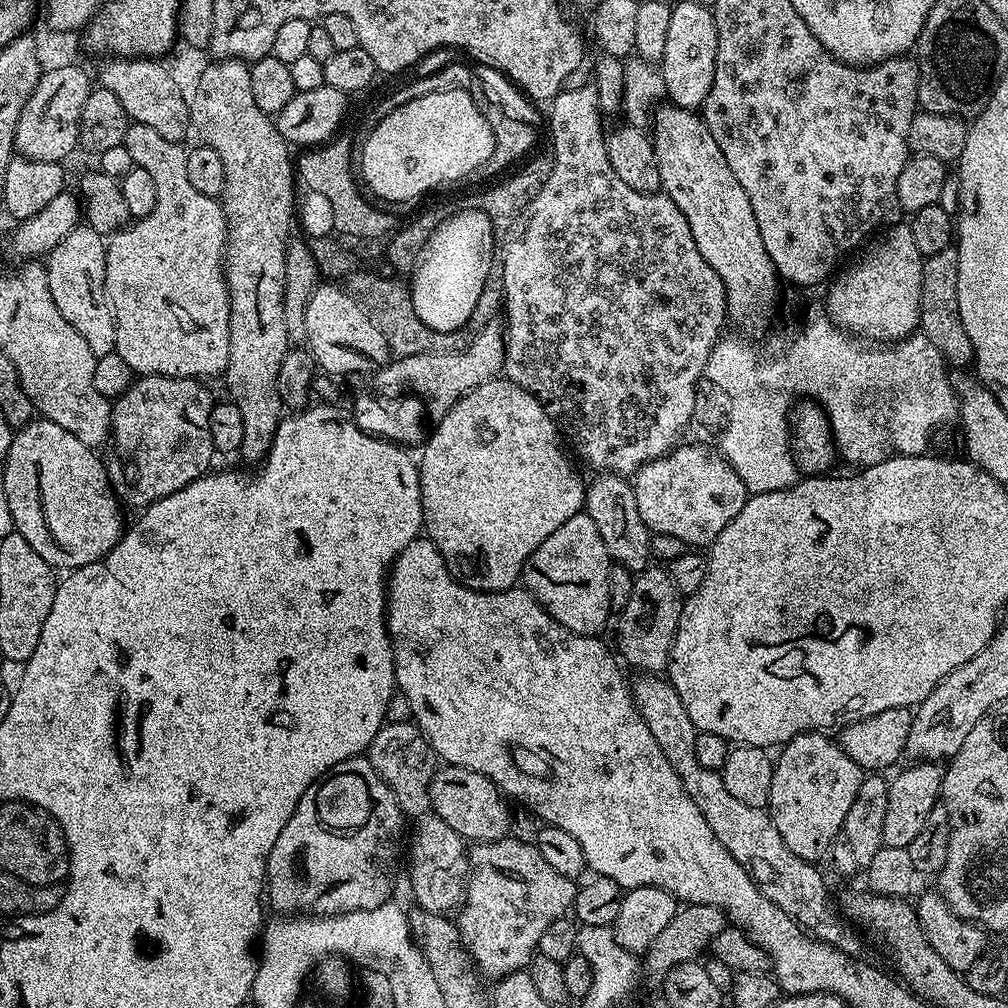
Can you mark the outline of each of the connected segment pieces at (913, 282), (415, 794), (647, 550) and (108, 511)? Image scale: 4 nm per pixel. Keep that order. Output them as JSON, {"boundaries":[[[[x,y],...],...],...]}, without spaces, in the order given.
{"boundaries":[[[[893,223],[879,237],[881,240],[877,244],[869,243],[859,253],[861,256],[827,285],[829,288],[826,315],[829,321],[837,328],[867,341],[904,340],[920,327],[924,260],[918,246],[914,246],[911,227],[907,223],[900,223]]],[[[385,723],[368,747],[366,758],[374,766],[376,773],[390,786],[400,811],[405,817],[415,818],[425,815],[431,809],[430,782],[438,767],[438,757],[428,745],[428,740],[415,723]]],[[[615,473],[597,475],[596,480],[587,485],[584,510],[594,519],[594,526],[606,545],[609,559],[632,573],[645,570],[651,557],[651,537],[638,511],[635,487],[625,477]]],[[[34,418],[26,427],[13,433],[10,448],[24,448],[28,456],[36,456],[36,464],[40,464],[40,508],[48,512],[48,528],[56,532],[56,540],[68,548],[68,560],[76,560],[76,569],[90,562],[98,561],[111,550],[124,533],[122,512],[113,490],[110,488],[108,472],[101,460],[96,456],[97,451],[79,442],[74,434],[43,418]]]]}

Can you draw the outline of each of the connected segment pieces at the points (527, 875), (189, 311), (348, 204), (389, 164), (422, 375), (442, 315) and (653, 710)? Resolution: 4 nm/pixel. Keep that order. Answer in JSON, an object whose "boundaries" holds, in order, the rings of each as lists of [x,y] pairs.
{"boundaries":[[[[491,840],[485,844],[473,843],[466,856],[466,892],[468,905],[461,907],[458,927],[464,949],[472,958],[472,963],[481,977],[495,982],[511,972],[527,969],[532,957],[537,955],[543,932],[550,927],[550,922],[561,919],[571,909],[576,900],[577,881],[558,874],[547,864],[546,858],[536,849],[535,843],[524,840]]],[[[135,122],[129,123],[124,143],[126,150],[130,150],[130,158],[135,167],[146,170],[158,190],[158,202],[150,214],[139,217],[135,222],[129,222],[118,229],[114,235],[107,237],[104,253],[106,254],[106,282],[104,289],[108,295],[108,302],[112,305],[114,322],[116,323],[116,351],[124,359],[126,366],[133,373],[140,376],[190,376],[193,378],[208,378],[228,371],[230,358],[230,298],[228,297],[228,283],[224,280],[224,249],[228,246],[228,223],[224,217],[224,205],[215,196],[198,194],[194,186],[190,186],[190,178],[186,174],[187,151],[179,143],[162,138],[150,126],[142,126]]],[[[333,138],[305,152],[308,153],[298,160],[298,170],[304,173],[305,180],[308,180],[308,184],[311,184],[312,188],[324,192],[332,202],[336,216],[330,220],[330,224],[333,229],[337,228],[337,233],[353,232],[377,235],[385,230],[397,231],[398,223],[396,224],[395,218],[390,213],[375,208],[375,206],[380,206],[377,206],[365,195],[358,183],[358,176],[354,171],[354,144],[352,148],[350,141]]],[[[462,88],[428,92],[398,106],[363,139],[364,145],[358,148],[363,187],[377,201],[389,200],[392,204],[416,200],[443,180],[471,177],[490,158],[496,145],[490,122],[478,110],[475,95]]],[[[496,322],[487,324],[466,351],[454,354],[408,355],[389,361],[373,373],[371,389],[382,399],[403,397],[412,391],[421,400],[427,413],[443,414],[450,411],[470,389],[495,379],[503,371],[505,329],[498,325]]],[[[459,209],[436,228],[434,234],[419,252],[416,266],[412,272],[414,280],[410,282],[410,293],[415,313],[418,314],[422,322],[426,323],[426,326],[439,332],[456,332],[469,320],[474,306],[481,298],[485,282],[488,281],[489,268],[495,259],[494,234],[496,234],[495,224],[480,209]]],[[[640,674],[631,685],[632,700],[636,709],[642,714],[646,726],[650,726],[650,734],[654,734],[654,742],[662,746],[662,754],[674,766],[674,770],[682,778],[682,786],[686,794],[702,810],[702,818],[706,818],[706,826],[714,830],[714,838],[730,850],[732,857],[748,872],[751,880],[760,887],[760,893],[774,906],[778,906],[785,914],[792,917],[801,928],[807,930],[817,940],[825,940],[836,948],[842,949],[850,958],[860,953],[860,936],[851,923],[839,920],[828,905],[828,888],[820,877],[815,863],[798,858],[786,842],[782,842],[782,834],[772,825],[772,817],[767,811],[754,806],[746,806],[746,802],[738,802],[730,790],[722,782],[719,771],[706,766],[698,766],[698,758],[694,758],[694,738],[696,727],[690,722],[690,714],[682,706],[682,698],[674,690],[667,679],[656,674]]]]}

